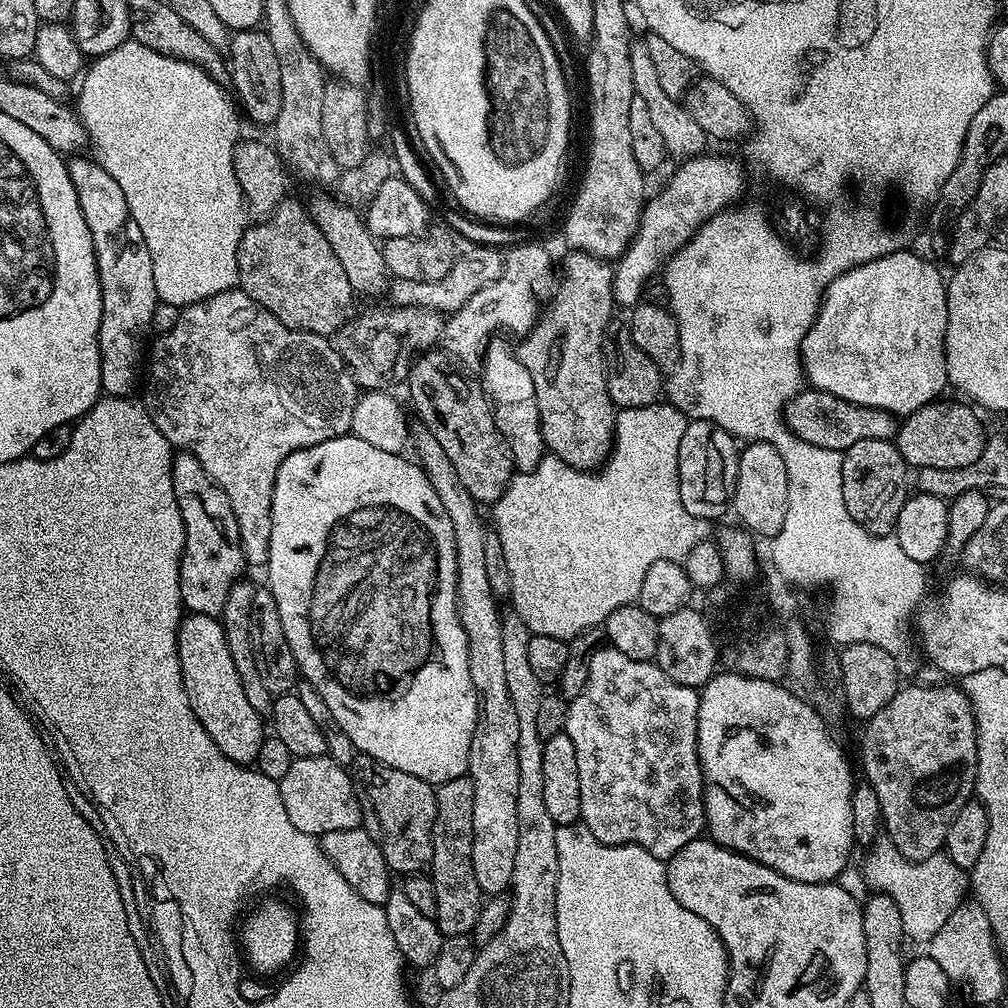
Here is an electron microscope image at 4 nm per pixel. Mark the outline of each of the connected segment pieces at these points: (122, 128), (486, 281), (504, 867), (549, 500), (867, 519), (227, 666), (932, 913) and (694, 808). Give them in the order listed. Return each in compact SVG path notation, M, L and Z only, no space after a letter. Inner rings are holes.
M133 38L125 40L122 46L110 50L110 54L95 57L87 65L83 78L80 90L78 86L74 108L88 132L91 147L96 147L96 152L100 155L97 156L99 164L106 170L106 174L110 174L110 178L114 178L114 182L118 182L118 186L122 186L122 194L126 194L126 206L130 206L130 214L134 218L134 222L138 222L138 230L142 230L142 238L146 238L146 250L150 250L150 262L154 266L154 290L157 301L173 303L174 306L183 310L190 304L197 304L210 299L214 294L229 292L231 288L237 287L240 282L238 244L242 242L242 234L245 228L249 227L250 221L244 195L238 186L238 174L234 170L236 146L242 140L242 135L240 136L241 113L238 111L233 97L229 93L229 97L224 93L225 85L216 82L211 74L198 65L176 60L166 54L156 53L154 50L140 45Z
M472 246L468 249L469 252L459 253L449 273L437 281L393 279L390 284L391 303L401 308L426 308L430 312L441 314L451 314L466 306L466 302L470 302L470 298L474 298L478 290L490 286L490 282L500 277L504 270L505 257L505 253L499 247Z
M423 426L413 427L410 432L410 444L416 447L415 459L423 468L426 478L430 478L430 486L434 486L434 494L446 506L446 514L450 514L450 522L454 526L456 557L458 558L458 590L456 600L459 602L458 614L462 628L466 630L468 653L470 654L470 680L474 682L476 700L480 703L480 717L476 719L474 738L470 742L470 758L467 775L474 782L474 878L478 878L478 886L485 897L503 896L512 887L514 878L514 854L518 854L518 713L514 710L514 698L510 698L510 686L506 686L506 669L502 654L502 611L496 606L498 597L490 590L490 577L486 575L486 538L488 532L484 528L484 520L480 517L481 509L477 501L458 482L458 474L454 474L454 466L450 466L450 458L446 458L446 450Z
M657 402L650 406L642 406L641 408L622 408L617 411L616 414L616 435L614 437L614 447L612 449L611 456L604 461L603 465L595 470L585 470L583 468L575 468L570 466L566 462L562 462L557 456L551 454L545 455L543 460L538 462L538 466L534 470L529 472L517 471L512 477L512 481L508 483L508 488L502 494L502 498L497 500L494 507L491 509L492 520L494 523L494 531L498 534L498 538L502 542L502 554L506 554L506 570L510 570L510 582L512 583L512 594L510 597L510 603L513 604L515 615L518 615L526 622L528 631L533 636L545 636L546 638L558 638L559 640L567 640L569 642L581 636L584 632L588 632L592 628L599 628L603 625L605 620L610 618L610 614L614 614L614 610L618 610L622 606L627 604L635 604L639 601L640 591L642 590L642 580L646 578L646 572L650 570L650 566L654 566L654 562L662 562L663 560L675 560L677 562L683 562L687 560L690 550L694 550L694 546L698 546L702 541L709 539L710 528L709 521L699 520L694 518L686 510L686 506L682 506L682 498L680 497L680 479L678 478L678 445L682 443L682 434L686 434L686 426L688 425L688 417L683 416L679 410L672 404L667 402Z
M863 440L854 442L844 451L842 462L842 498L846 510L850 510L850 518L858 522L872 536L893 535L898 518L898 510L902 510L905 500L910 495L910 469L904 463L902 454L896 449L892 440Z
M201 612L185 615L180 621L176 641L186 694L206 734L210 734L214 746L218 746L226 758L236 764L255 765L255 760L264 748L266 720L258 714L258 710L254 710L254 706L250 706L250 701L242 691L242 678L238 678L221 621Z
M890 842L873 847L864 862L864 878L871 891L890 896L902 914L905 937L911 941L928 943L952 912L962 902L956 882L963 880L965 871L950 862L942 852L924 860L910 860L899 854Z
M601 646L592 654L590 660L590 674L582 691L571 700L566 714L566 726L563 732L574 742L574 750L578 757L578 786L582 786L582 810L580 820L588 827L590 834L598 838L603 844L637 844L654 854L659 860L667 861L686 842L701 839L705 831L704 823L704 775L700 772L700 759L698 758L698 706L700 693L690 686L682 686L674 682L662 671L660 665L650 660L635 660L626 658L622 650L611 646Z

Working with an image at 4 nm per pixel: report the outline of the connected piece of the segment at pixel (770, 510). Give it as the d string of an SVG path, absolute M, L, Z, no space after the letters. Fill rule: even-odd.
M761 440L745 443L738 462L736 492L732 496L732 508L737 518L741 520L739 523L753 537L777 536L786 522L787 505L788 479L786 478L786 464L782 462L782 454L778 454L774 446Z

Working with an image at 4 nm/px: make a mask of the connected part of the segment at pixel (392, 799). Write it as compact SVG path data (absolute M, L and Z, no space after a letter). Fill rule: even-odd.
M363 754L351 763L350 775L360 799L362 827L381 848L389 869L396 874L431 869L436 788L422 778L414 778L414 774L406 774L406 770L394 770L394 766Z

